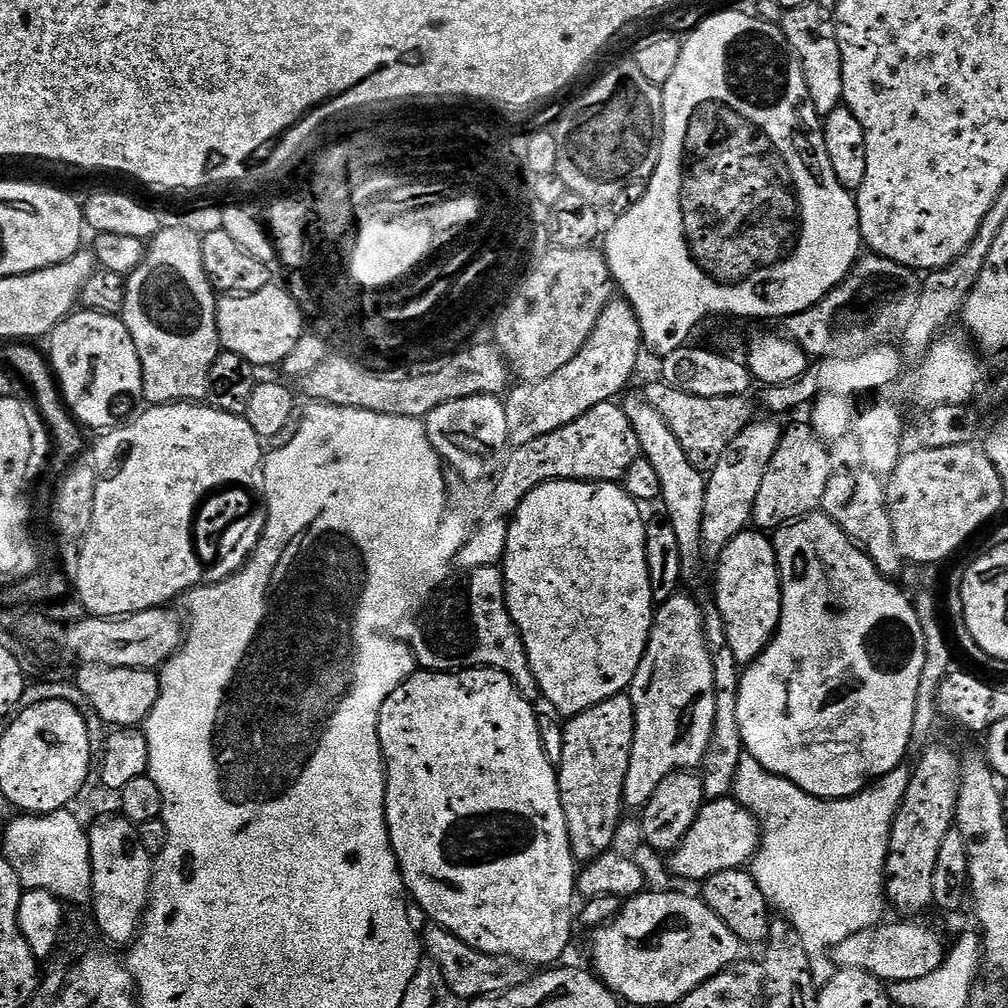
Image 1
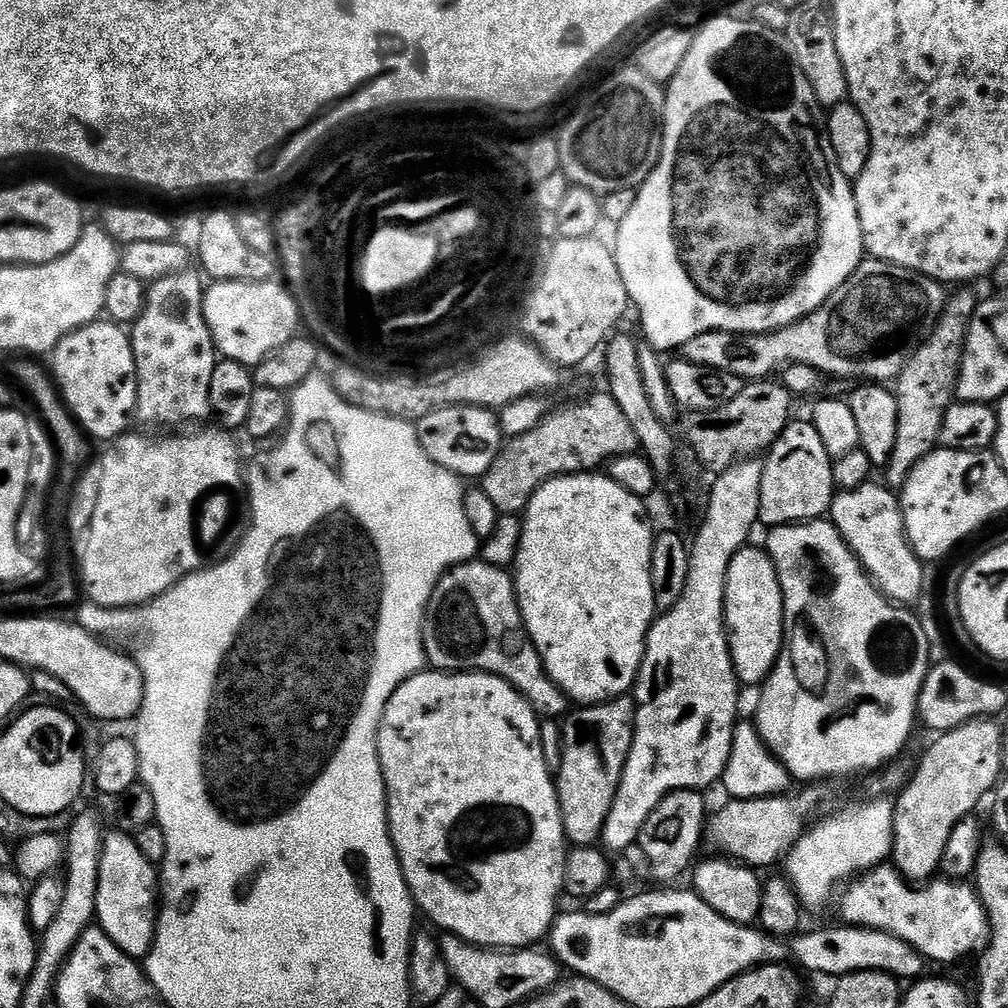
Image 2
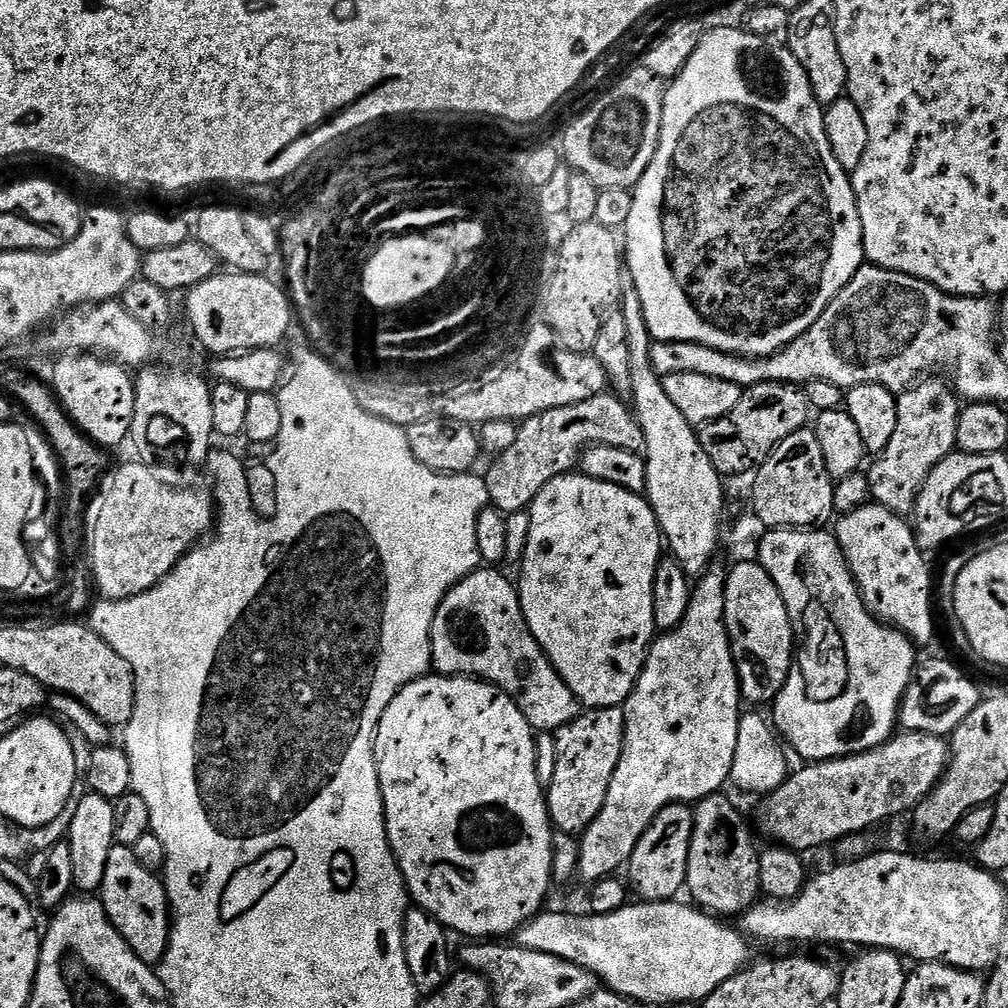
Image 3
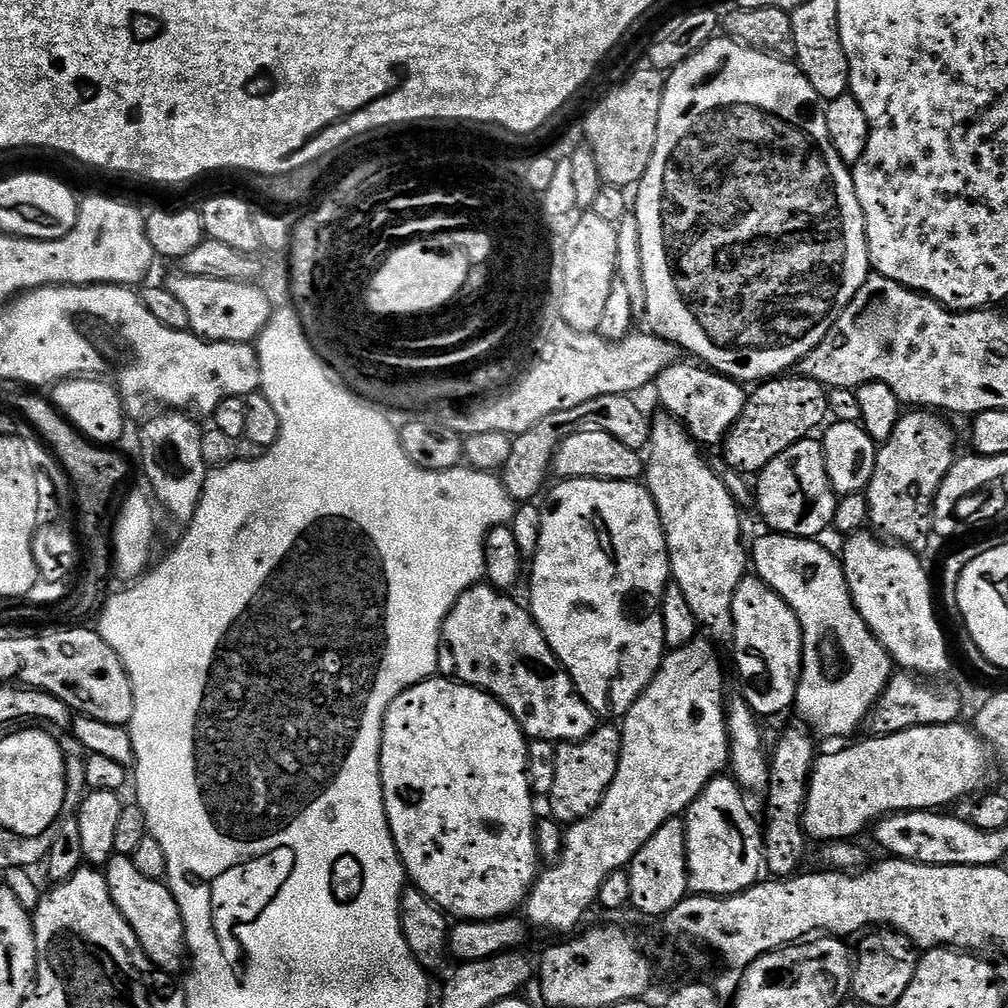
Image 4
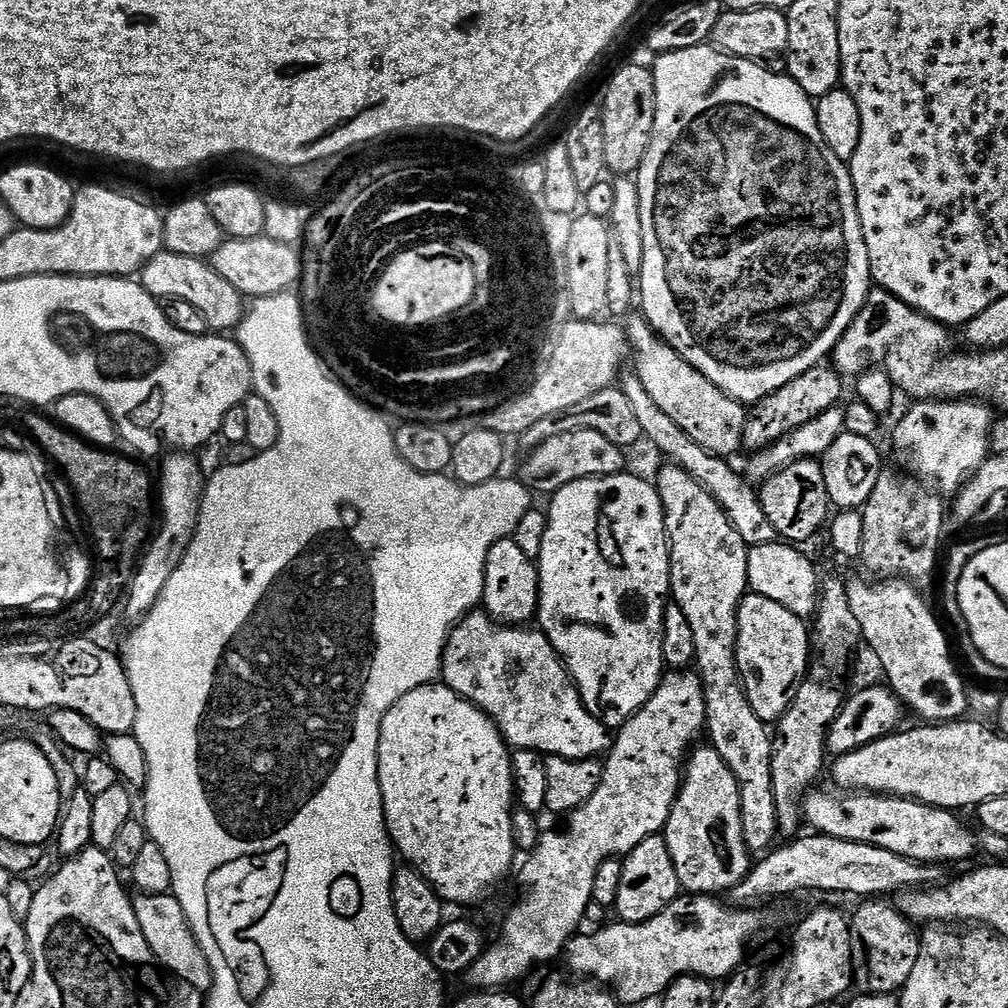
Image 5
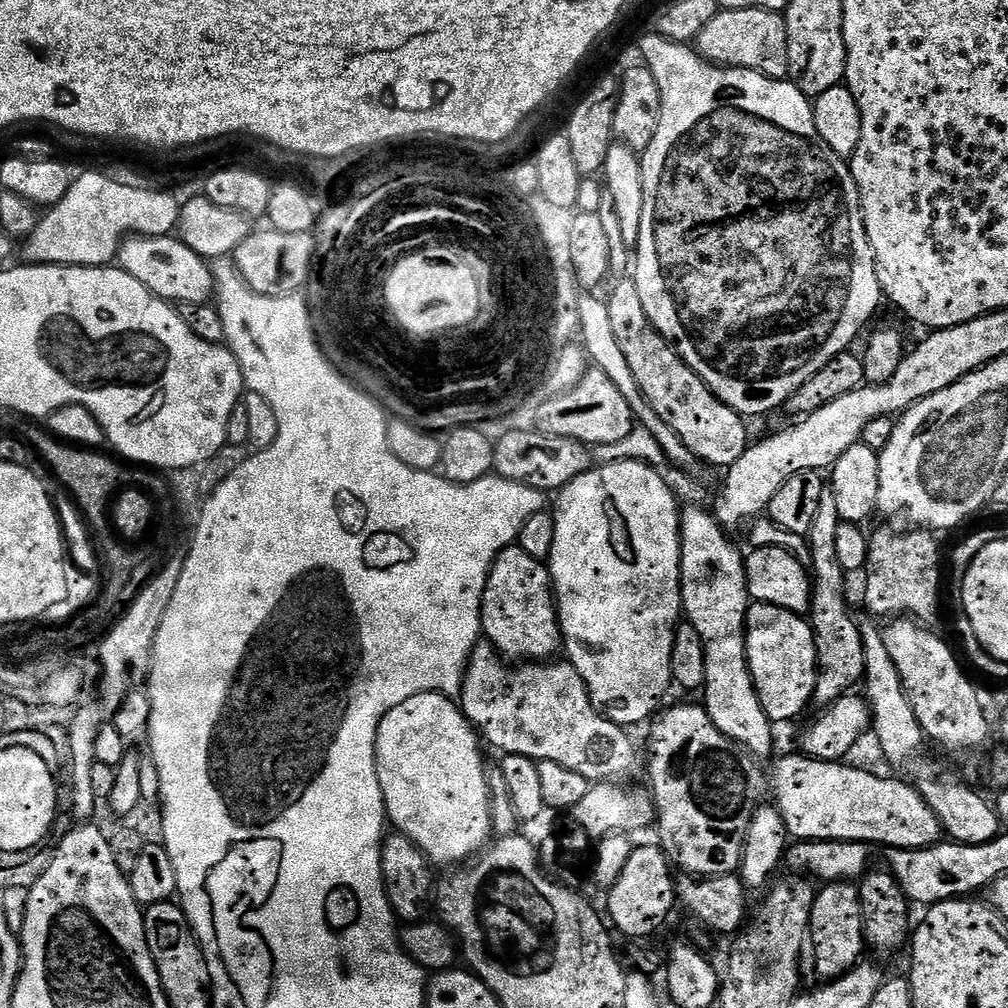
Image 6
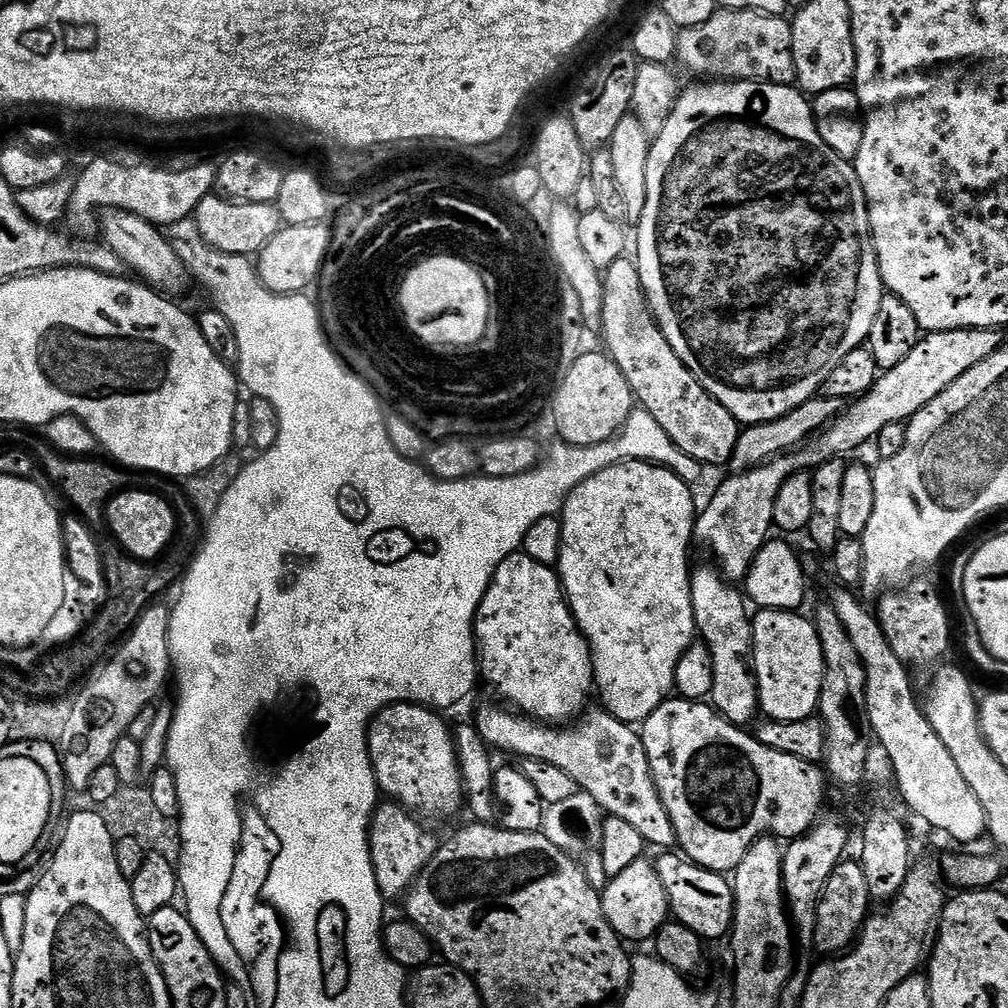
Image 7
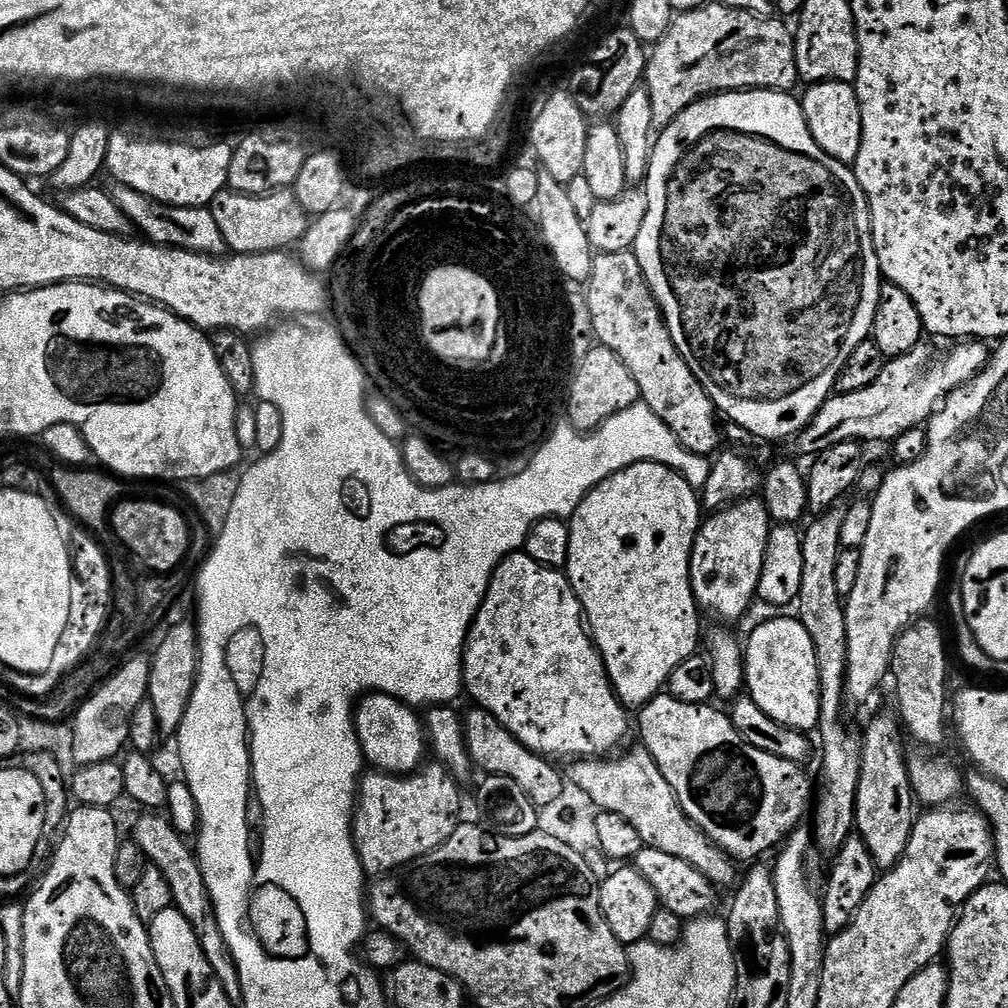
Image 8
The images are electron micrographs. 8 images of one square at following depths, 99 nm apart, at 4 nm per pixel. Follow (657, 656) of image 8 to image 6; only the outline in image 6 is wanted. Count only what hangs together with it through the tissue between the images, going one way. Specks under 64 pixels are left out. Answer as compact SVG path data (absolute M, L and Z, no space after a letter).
M614 460L593 466L583 472L574 482L560 489L555 497L554 507L554 546L548 559L548 573L552 575L552 591L556 598L556 611L560 617L560 634L562 648L568 656L567 663L582 674L582 682L586 682L592 705L596 711L615 724L629 726L651 721L657 715L658 709L665 703L664 695L668 688L673 687L672 671L670 670L670 654L674 644L676 625L682 620L682 601L680 598L680 514L681 505L676 505L676 496L672 488L660 477L661 473L650 464L640 460Z

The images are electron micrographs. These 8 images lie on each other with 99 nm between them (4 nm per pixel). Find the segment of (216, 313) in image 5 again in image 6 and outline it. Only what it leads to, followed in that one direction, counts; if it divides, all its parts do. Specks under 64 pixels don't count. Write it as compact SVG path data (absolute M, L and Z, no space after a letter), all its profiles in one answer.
M175 235L132 236L125 239L120 245L118 264L126 274L138 278L142 286L166 301L177 305L206 304L213 299L214 285L209 261L194 254L194 250L190 250L190 246L186 246Z

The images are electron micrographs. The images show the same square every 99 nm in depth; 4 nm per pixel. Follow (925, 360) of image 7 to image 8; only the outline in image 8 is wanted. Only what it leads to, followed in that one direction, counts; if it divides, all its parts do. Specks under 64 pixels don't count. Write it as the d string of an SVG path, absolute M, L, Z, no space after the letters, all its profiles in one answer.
M760 498L740 500L731 508L711 513L701 523L692 547L690 578L697 605L707 615L709 612L720 619L717 621L728 622L724 620L740 620L747 614L752 599L755 601L758 596L758 582L762 578L772 529L768 511Z

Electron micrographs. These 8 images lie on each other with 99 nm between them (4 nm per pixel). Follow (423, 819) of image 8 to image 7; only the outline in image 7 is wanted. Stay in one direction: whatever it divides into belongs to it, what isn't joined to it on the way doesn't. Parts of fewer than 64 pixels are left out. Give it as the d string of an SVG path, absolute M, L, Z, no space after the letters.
M384 802L372 813L372 825L368 827L370 858L374 866L374 878L378 878L378 890L385 901L399 901L416 881L416 875L434 858L438 839L427 832L421 821L407 808L395 802Z

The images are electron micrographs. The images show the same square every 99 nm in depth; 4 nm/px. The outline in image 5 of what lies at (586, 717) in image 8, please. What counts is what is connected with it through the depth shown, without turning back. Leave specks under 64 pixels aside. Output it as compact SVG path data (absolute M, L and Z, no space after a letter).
M515 538L499 540L486 554L483 611L504 626L524 626L537 615L540 606L540 570L537 561L526 558Z

